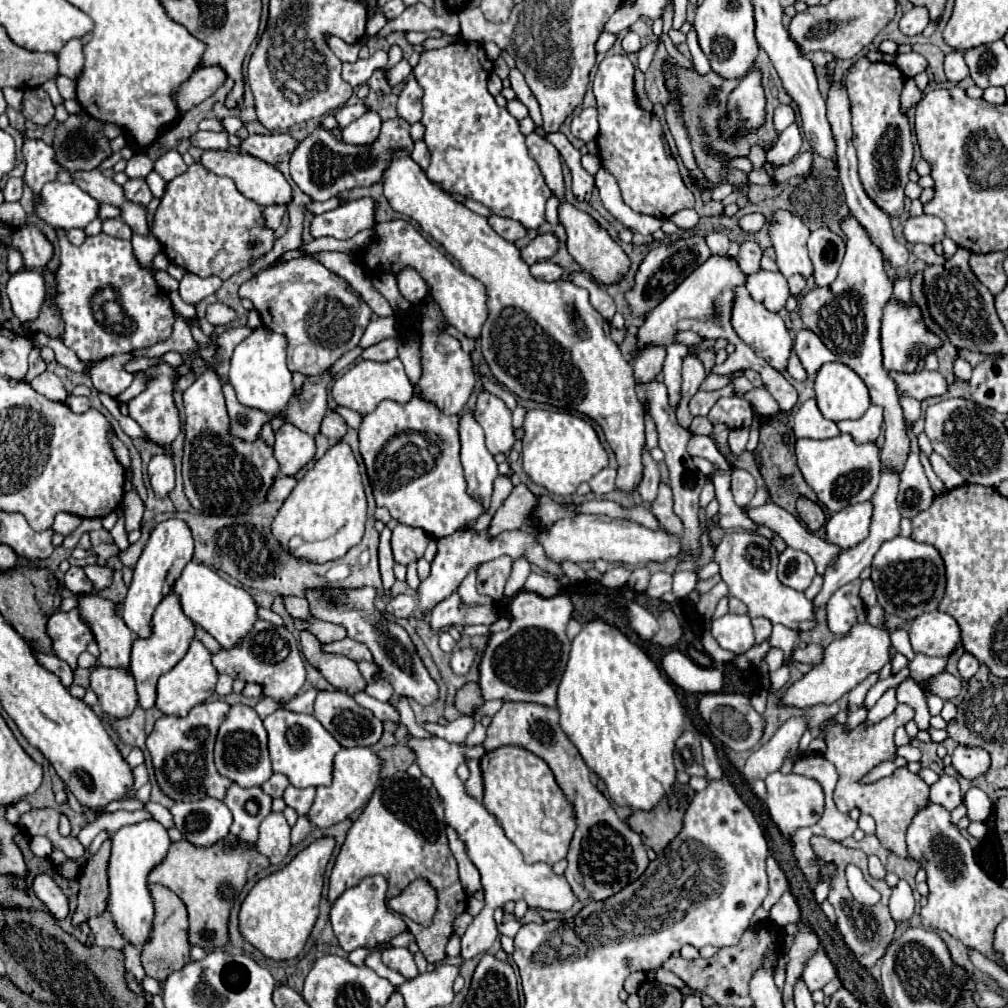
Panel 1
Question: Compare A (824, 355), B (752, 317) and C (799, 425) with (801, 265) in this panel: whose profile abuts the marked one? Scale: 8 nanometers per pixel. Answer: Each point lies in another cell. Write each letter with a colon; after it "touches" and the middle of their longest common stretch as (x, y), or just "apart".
A: apart
B: apart
C: apart

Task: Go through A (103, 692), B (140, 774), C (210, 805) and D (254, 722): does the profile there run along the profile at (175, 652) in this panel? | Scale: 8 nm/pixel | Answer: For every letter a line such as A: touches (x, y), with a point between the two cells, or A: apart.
A: touches (135, 686)
B: apart
C: apart
D: apart

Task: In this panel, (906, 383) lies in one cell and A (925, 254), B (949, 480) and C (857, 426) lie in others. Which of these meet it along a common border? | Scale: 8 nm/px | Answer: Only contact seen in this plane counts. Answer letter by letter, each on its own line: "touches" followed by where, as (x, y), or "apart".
A: apart
B: apart
C: apart

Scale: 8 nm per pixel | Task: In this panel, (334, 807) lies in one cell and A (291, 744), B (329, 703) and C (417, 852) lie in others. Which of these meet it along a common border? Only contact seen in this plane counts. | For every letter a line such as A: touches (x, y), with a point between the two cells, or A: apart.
A: touches (332, 769)
B: touches (356, 746)
C: touches (372, 792)

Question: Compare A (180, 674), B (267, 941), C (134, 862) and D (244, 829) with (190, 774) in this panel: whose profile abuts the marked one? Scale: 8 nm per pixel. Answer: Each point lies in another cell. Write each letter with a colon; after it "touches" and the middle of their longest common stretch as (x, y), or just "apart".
A: touches (187, 713)
B: apart
C: apart
D: touches (226, 790)

